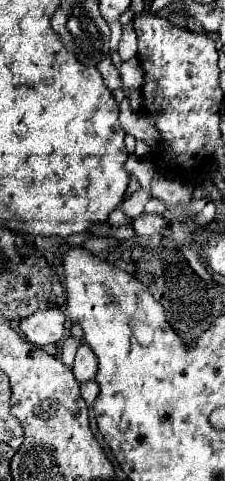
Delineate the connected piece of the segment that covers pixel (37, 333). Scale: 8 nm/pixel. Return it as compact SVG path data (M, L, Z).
M44 309L20 323L24 335L30 343L36 343L36 347L58 343L64 335L64 321L66 315L62 309Z

